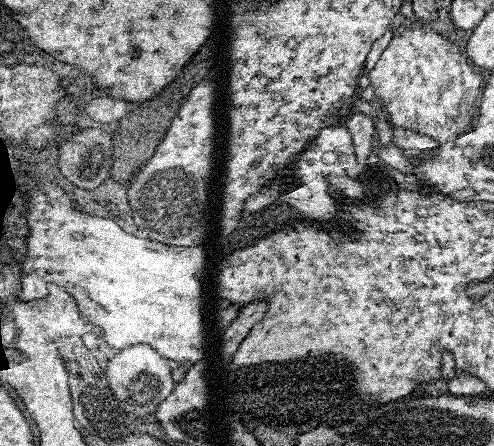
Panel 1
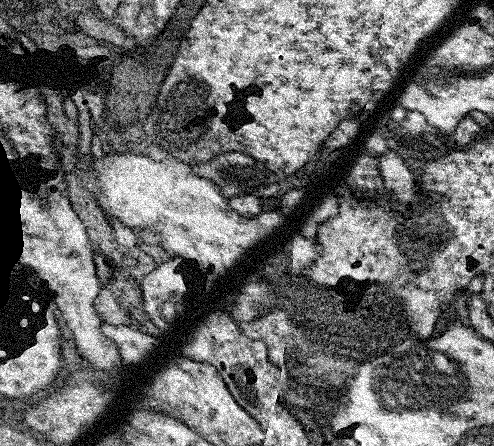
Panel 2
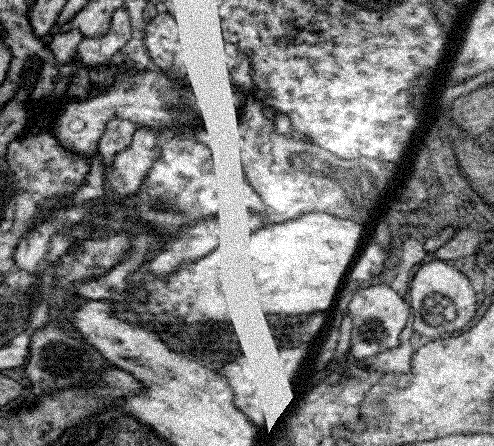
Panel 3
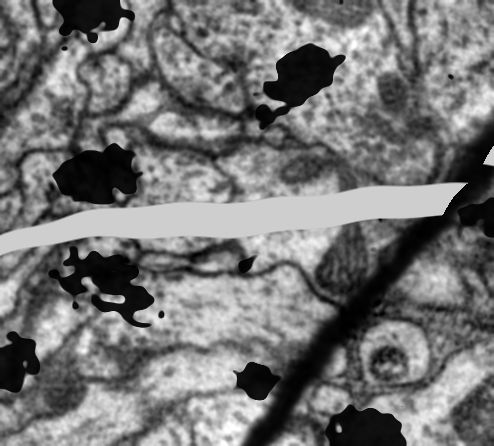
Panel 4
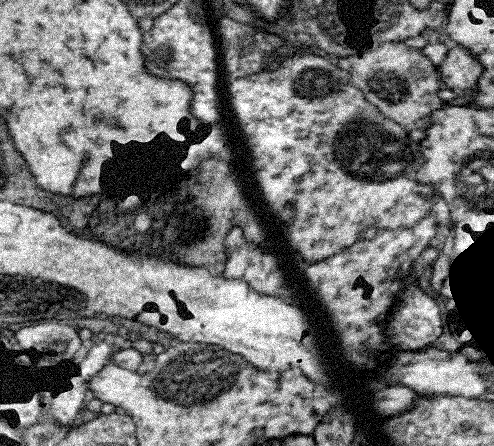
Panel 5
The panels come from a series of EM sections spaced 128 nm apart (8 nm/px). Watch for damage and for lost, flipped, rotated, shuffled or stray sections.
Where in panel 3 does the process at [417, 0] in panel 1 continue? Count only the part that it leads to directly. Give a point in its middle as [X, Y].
[65, 46]

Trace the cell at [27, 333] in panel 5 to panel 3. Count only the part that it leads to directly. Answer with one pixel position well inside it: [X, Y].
[450, 282]

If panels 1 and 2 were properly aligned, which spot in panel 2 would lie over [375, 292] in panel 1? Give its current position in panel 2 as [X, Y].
[410, 239]

